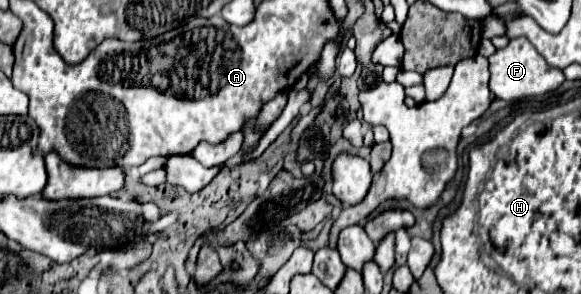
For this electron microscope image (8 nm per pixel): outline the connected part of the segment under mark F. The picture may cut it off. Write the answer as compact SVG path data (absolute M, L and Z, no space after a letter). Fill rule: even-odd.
M526 37L510 39L504 49L498 49L488 57L490 63L490 91L494 97L504 101L516 101L530 95L544 95L546 91L554 91L562 85L564 73L558 67L546 65L544 57L526 41Z

